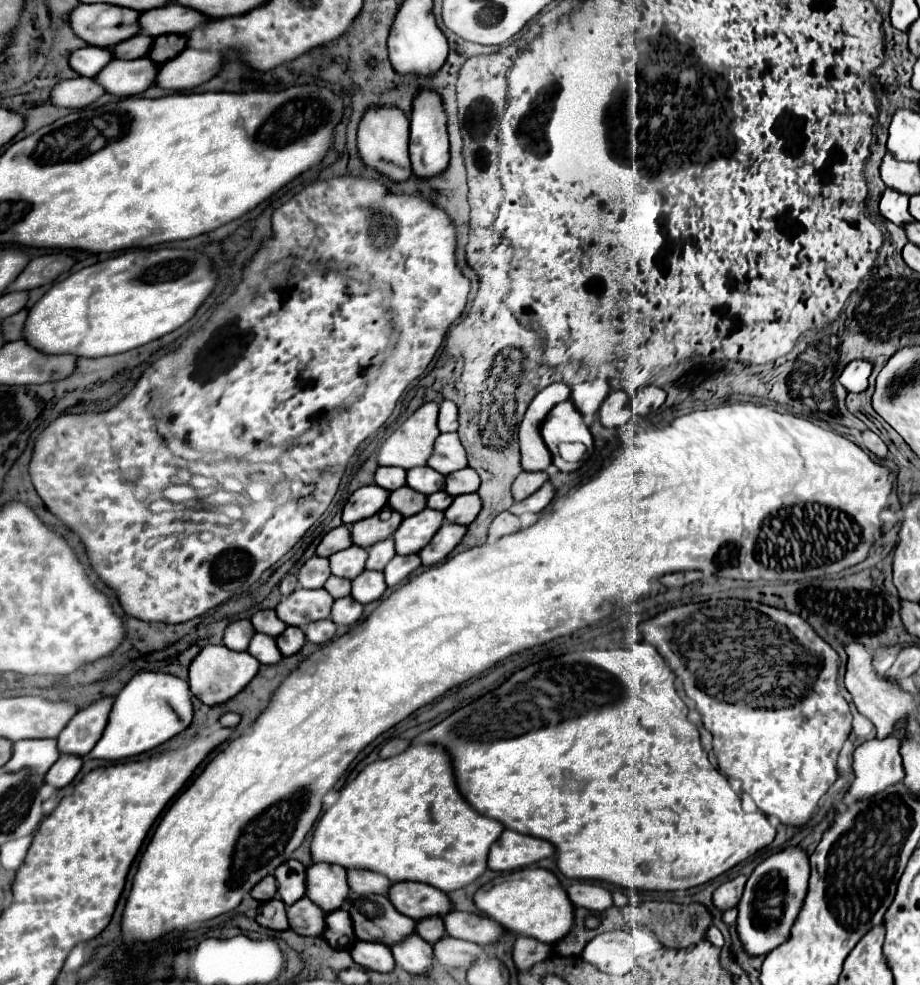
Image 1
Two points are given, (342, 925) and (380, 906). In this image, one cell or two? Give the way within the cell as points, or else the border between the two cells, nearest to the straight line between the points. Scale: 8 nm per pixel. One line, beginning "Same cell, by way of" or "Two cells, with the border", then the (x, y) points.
Two cells, with the border (345, 908), (349, 912), (349, 915), (353, 920), (353, 929), (355, 930), (355, 935), (357, 935), (358, 940)

